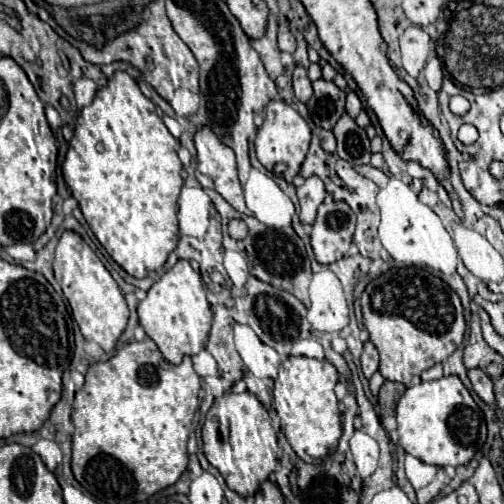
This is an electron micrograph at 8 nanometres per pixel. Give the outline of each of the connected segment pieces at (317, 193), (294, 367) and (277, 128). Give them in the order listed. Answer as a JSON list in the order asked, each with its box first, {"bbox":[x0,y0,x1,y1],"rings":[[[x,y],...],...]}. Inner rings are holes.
[{"bbox":[296,176,326,224],"rings":[[[318,176],[306,178],[302,184],[296,186],[296,194],[300,200],[300,220],[302,224],[312,224],[316,218],[316,208],[324,202],[326,190]]]},{"bbox":[272,356,342,464],"rings":[[[288,356],[278,368],[272,408],[280,416],[280,428],[288,444],[308,464],[320,464],[320,448],[336,448],[342,436],[338,398],[334,394],[336,382],[338,372],[328,360]]]},{"bbox":[254,100,310,182],"rings":[[[270,100],[266,104],[266,110],[264,110],[264,122],[258,128],[258,134],[254,140],[256,156],[260,158],[260,162],[268,170],[274,170],[276,162],[284,162],[286,164],[284,180],[292,182],[300,172],[300,164],[304,162],[304,156],[308,152],[308,144],[310,144],[310,126],[306,124],[306,120],[284,100]]]}]

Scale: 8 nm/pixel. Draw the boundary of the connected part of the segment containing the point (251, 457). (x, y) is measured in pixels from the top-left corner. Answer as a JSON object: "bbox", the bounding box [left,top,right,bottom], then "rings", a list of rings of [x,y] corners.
{"bbox":[202,392,278,498],"rings":[[[226,392],[216,398],[202,426],[202,442],[208,462],[218,468],[228,488],[244,498],[252,496],[278,464],[276,432],[266,408],[252,392]]]}

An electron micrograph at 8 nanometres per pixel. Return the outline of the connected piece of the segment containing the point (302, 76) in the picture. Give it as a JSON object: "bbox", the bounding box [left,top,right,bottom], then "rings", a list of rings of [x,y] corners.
{"bbox":[292,66,312,102],"rings":[[[296,66],[294,68],[294,74],[292,74],[292,88],[294,88],[294,94],[300,102],[308,102],[310,96],[312,96],[312,84],[310,84],[310,78],[308,78],[308,72],[304,66]]]}

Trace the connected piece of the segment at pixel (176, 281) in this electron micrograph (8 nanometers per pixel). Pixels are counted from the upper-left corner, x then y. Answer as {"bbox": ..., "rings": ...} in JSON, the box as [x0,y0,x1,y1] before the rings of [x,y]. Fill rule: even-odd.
{"bbox":[138,260,212,364],"rings":[[[178,260],[150,286],[148,296],[138,304],[138,316],[146,334],[156,342],[170,364],[180,364],[184,356],[198,354],[206,346],[212,324],[212,310],[200,272],[192,270],[188,260]]]}

